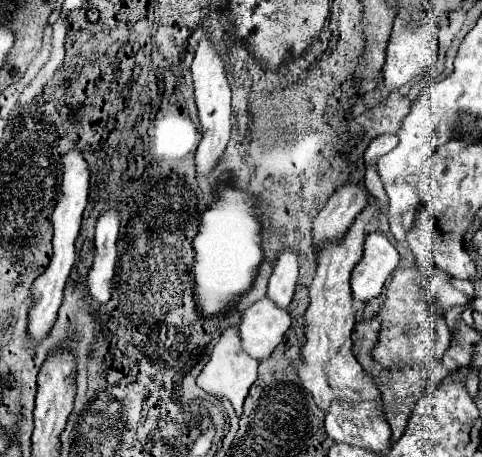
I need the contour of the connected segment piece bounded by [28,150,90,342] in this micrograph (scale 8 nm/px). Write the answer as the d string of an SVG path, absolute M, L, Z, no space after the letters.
M70 150L66 156L64 156L64 180L62 180L62 196L60 196L60 202L52 214L52 222L54 222L54 256L52 256L52 262L50 266L46 268L46 272L42 276L38 276L34 280L34 286L32 286L32 298L34 298L34 304L30 308L30 322L28 322L28 334L34 342L42 340L54 320L56 320L56 314L58 314L58 308L62 304L62 290L66 286L66 280L68 280L68 274L72 270L72 264L74 264L74 258L76 258L76 252L74 252L74 240L80 232L80 220L82 220L82 212L86 208L86 198L88 198L88 164L86 160L82 158L80 152L76 150Z

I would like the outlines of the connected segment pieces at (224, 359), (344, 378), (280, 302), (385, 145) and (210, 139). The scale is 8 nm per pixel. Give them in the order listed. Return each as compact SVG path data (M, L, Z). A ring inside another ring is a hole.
M228 328L228 330L224 330L224 334L220 336L220 340L216 342L208 364L204 366L202 374L198 376L198 386L200 386L202 390L206 390L208 394L212 394L214 398L224 398L224 400L228 400L228 402L234 406L236 414L240 416L240 414L242 414L244 398L246 398L250 386L256 382L258 364L260 364L258 360L250 358L250 356L242 350L238 330L236 330L236 328Z
M366 206L354 220L342 242L326 244L320 250L318 270L310 284L310 306L306 310L306 344L302 348L302 362L296 364L302 386L314 396L316 404L326 413L333 400L348 400L350 404L362 400L376 400L382 404L380 390L374 380L362 370L352 354L352 330L354 320L354 300L350 290L350 272L362 258L362 246L368 234L368 222L374 218L376 206Z
M292 250L280 252L274 272L268 282L266 296L280 308L286 308L292 302L294 286L298 278L298 256Z
M384 134L384 136L378 136L376 140L372 140L370 146L368 146L366 152L364 152L364 162L366 162L366 166L368 166L368 164L376 164L376 160L378 160L380 156L388 154L396 144L398 144L398 138L396 138L394 134Z
M202 38L198 44L194 62L192 62L192 78L194 78L194 90L196 90L196 106L198 106L198 116L202 124L202 140L196 150L196 174L204 176L210 174L216 164L220 162L226 144L230 140L230 84L226 80L226 70L224 62L214 48L214 44L208 38Z

